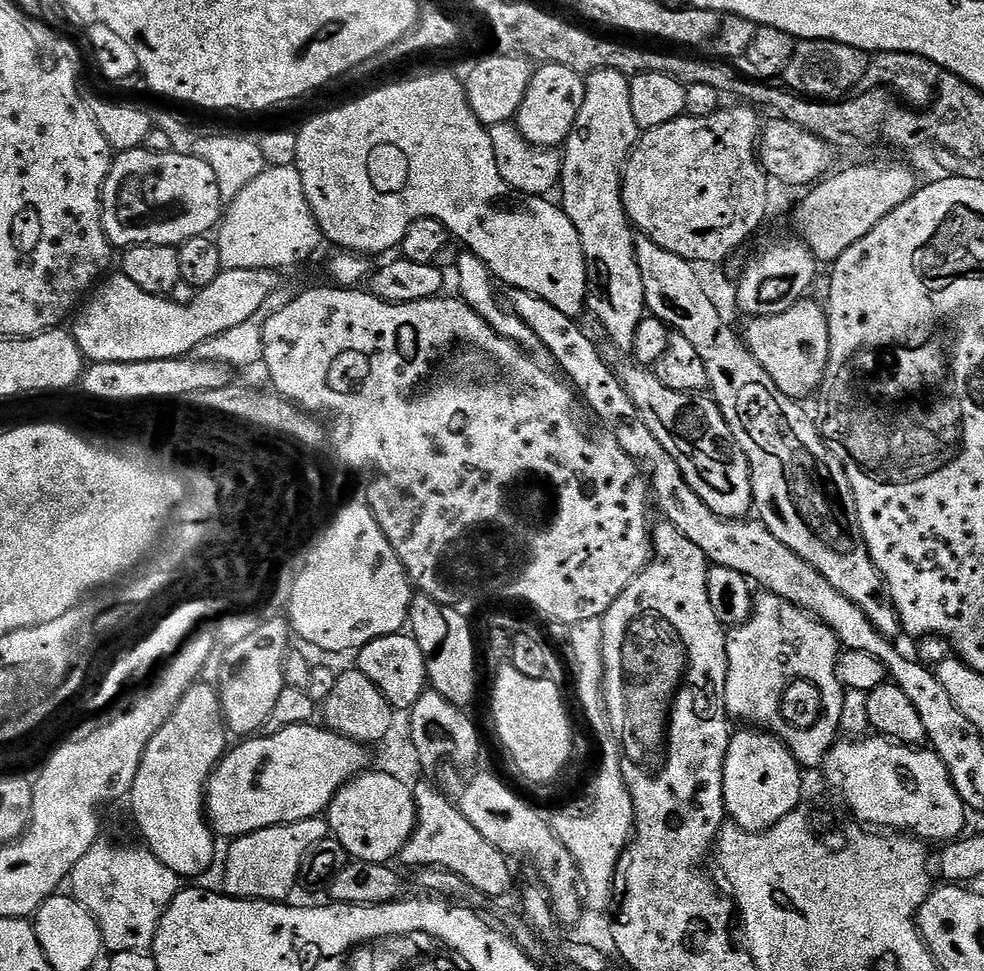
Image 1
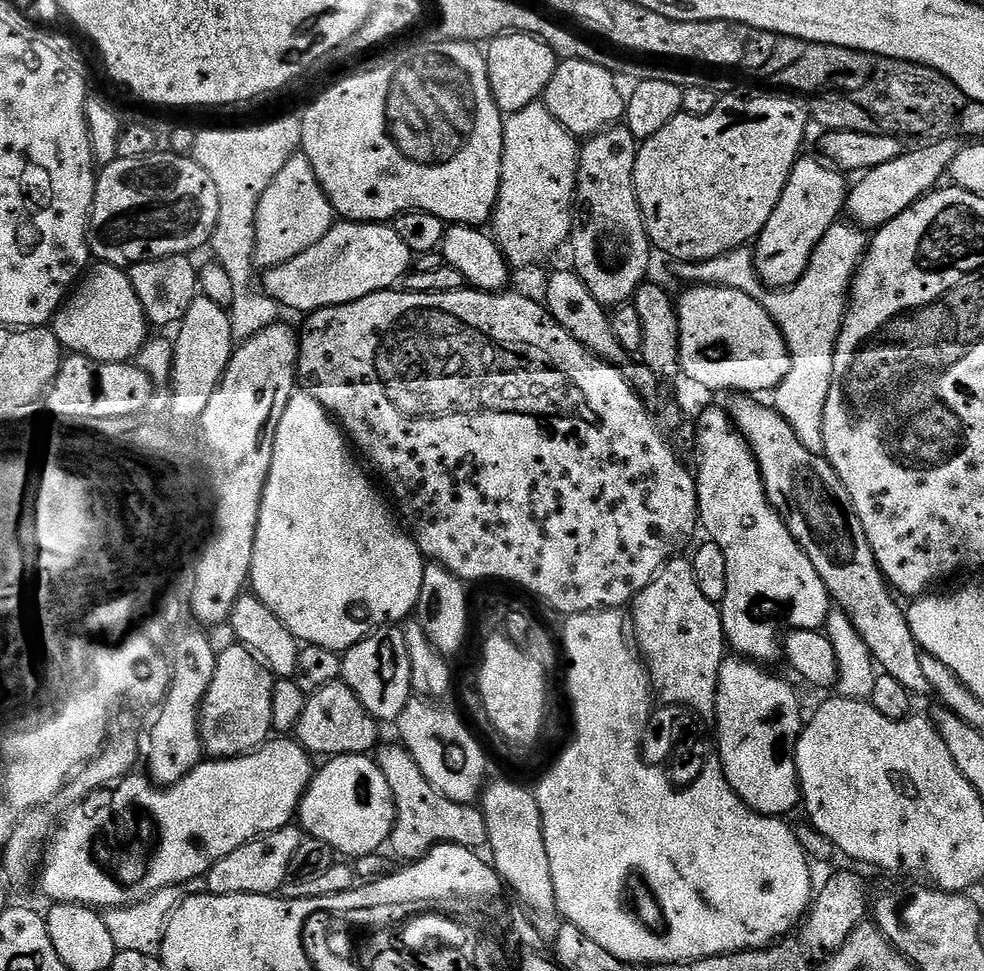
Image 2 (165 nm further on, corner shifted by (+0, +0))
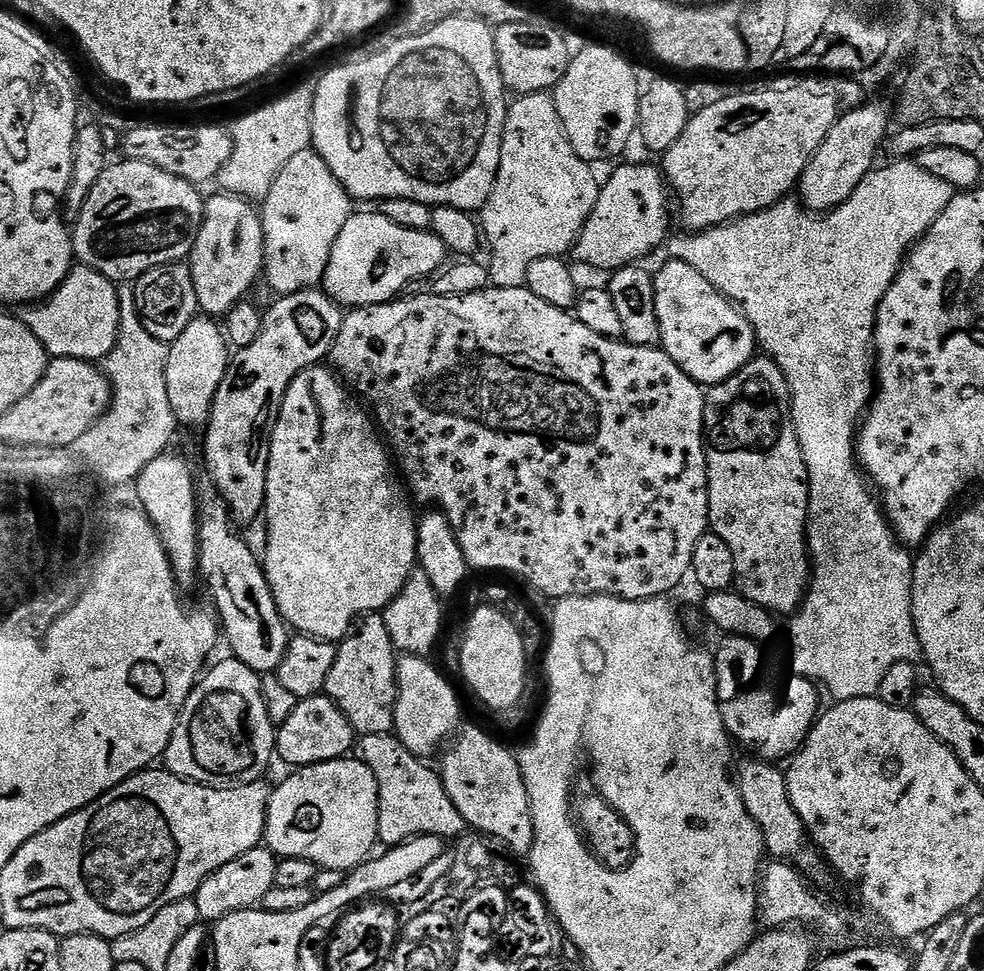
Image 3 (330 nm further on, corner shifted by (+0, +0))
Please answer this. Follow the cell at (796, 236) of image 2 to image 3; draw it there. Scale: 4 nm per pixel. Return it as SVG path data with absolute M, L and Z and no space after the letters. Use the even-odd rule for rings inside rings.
M872 102L864 103L853 112L837 115L830 134L826 134L826 142L818 146L818 150L810 158L806 170L800 176L798 196L809 212L830 212L842 206L842 202L846 202L846 198L850 198L850 194L858 190L862 178L866 178L877 163L876 151L882 148L889 135L888 116L890 120L889 105L887 108L884 104Z

